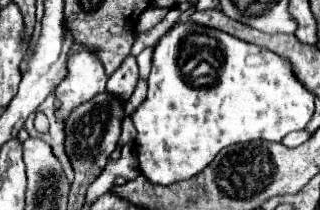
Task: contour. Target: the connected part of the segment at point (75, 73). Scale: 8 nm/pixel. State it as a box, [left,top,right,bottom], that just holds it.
[55,50,107,120]

